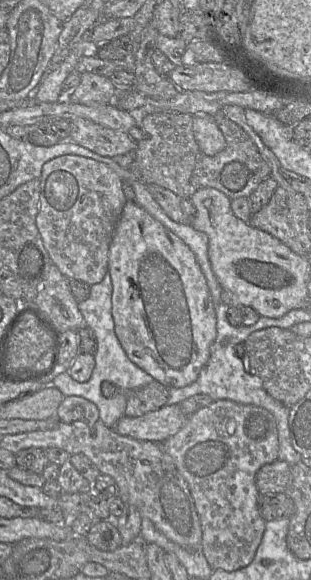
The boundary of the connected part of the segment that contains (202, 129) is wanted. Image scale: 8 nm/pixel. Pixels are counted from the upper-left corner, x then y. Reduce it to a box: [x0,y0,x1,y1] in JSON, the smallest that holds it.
[193,113,226,156]

